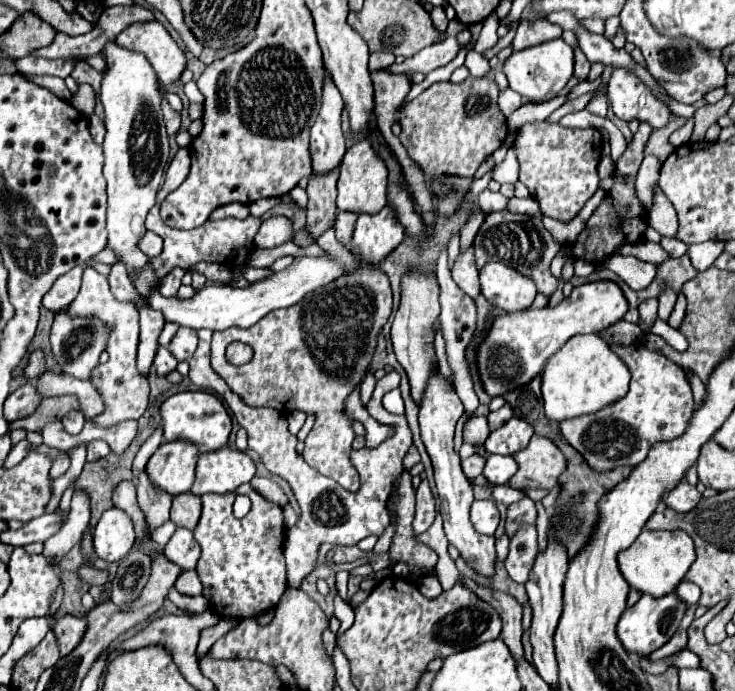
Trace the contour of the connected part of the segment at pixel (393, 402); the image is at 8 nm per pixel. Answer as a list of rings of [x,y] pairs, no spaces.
[[[392,389],[384,395],[382,399],[384,403],[384,409],[388,413],[396,413],[396,415],[402,415],[404,413],[404,403],[402,403],[402,397],[400,397],[400,389]]]

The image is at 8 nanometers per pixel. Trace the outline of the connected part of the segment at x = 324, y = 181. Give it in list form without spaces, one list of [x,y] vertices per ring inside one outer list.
[[[338,169],[336,173],[328,173],[328,177],[320,177],[320,181],[312,181],[306,187],[308,193],[308,215],[306,215],[306,229],[310,233],[310,237],[316,241],[324,231],[328,231],[334,221],[336,221],[336,177],[338,177]]]

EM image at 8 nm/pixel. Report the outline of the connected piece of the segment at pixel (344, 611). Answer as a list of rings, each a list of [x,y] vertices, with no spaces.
[[[336,597],[334,607],[336,607],[336,619],[340,621],[340,631],[338,631],[336,639],[340,639],[340,637],[344,635],[344,631],[348,631],[348,629],[352,627],[352,623],[354,623],[354,611],[352,611],[352,607],[346,605],[340,597]]]

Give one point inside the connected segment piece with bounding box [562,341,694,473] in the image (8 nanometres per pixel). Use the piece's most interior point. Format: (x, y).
(659, 405)

